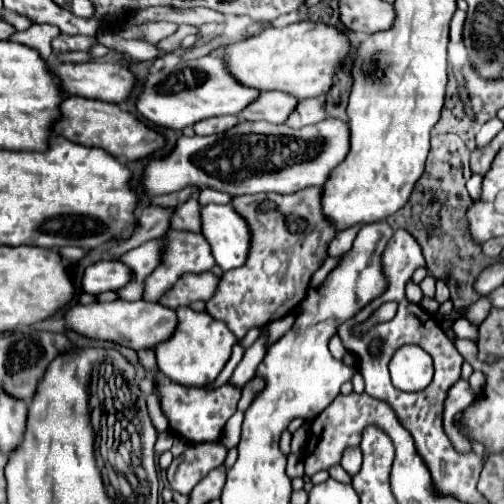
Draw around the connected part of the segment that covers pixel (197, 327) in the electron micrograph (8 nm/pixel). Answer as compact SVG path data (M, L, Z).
M175 308L175 312L177 332L173 332L173 336L165 340L165 344L157 344L157 366L165 376L169 376L177 384L207 386L223 370L237 338L233 336L233 332L229 332L227 324L213 320L213 316L209 316L207 312L195 312L191 308Z

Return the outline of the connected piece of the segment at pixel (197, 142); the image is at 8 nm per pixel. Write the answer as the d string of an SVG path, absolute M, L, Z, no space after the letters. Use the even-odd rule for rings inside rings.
M325 118L301 130L287 124L241 122L235 128L213 136L181 136L171 154L153 158L143 172L141 188L147 196L159 196L195 186L213 188L231 196L279 192L293 194L307 186L323 186L329 172L349 152L349 128L337 118Z

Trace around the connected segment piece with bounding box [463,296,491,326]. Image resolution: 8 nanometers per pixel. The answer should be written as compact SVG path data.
M486 296L481 297L475 303L465 307L463 314L475 325L480 325L488 316L491 303Z

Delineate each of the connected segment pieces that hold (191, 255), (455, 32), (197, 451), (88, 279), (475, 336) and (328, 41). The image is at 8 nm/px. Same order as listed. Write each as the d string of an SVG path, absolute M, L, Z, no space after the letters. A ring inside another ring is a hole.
M167 230L165 236L161 238L163 240L163 248L161 248L161 264L147 276L145 280L145 292L141 298L149 300L149 302L157 302L175 282L177 278L183 274L183 272L207 272L215 266L215 260L213 260L213 254L211 254L211 248L207 244L207 240L201 236L201 234L195 234L195 232L181 232L181 230Z
M459 2L459 8L461 10L457 10L453 20L451 20L451 40L455 40L455 42L463 40L463 22L465 22L465 12L463 10L465 10L465 4Z
M221 442L191 444L181 456L171 462L167 470L167 480L175 492L189 494L191 488L213 468L221 466L225 458L227 448Z
M99 260L85 268L81 288L89 294L123 288L131 280L131 268L117 260Z
M459 317L454 321L453 332L455 332L459 338L473 340L475 344L477 344L477 340L479 340L479 328L465 317Z
M297 22L283 28L269 26L257 36L243 38L237 44L223 46L221 58L239 84L255 90L279 90L303 98L325 98L335 76L335 62L343 62L349 56L349 40L333 26L319 22Z

